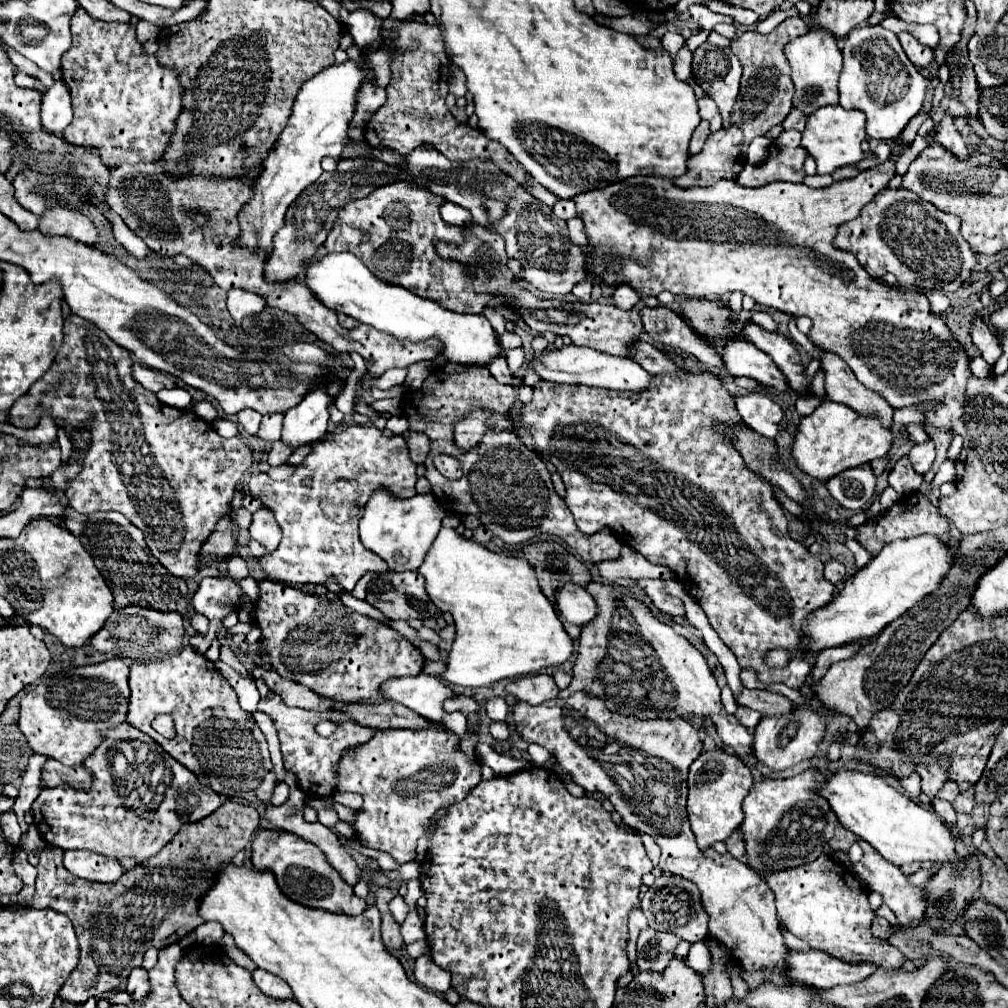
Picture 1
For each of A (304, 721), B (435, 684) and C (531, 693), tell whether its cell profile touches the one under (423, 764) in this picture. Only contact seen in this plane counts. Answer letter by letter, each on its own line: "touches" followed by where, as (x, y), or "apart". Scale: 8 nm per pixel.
A: touches (345, 755)
B: touches (446, 726)
C: apart

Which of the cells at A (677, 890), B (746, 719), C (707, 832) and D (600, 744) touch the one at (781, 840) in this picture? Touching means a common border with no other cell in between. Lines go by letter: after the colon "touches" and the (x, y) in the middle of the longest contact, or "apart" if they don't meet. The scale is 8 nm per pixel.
A: apart
B: apart
C: touches (742, 804)
D: touches (752, 868)

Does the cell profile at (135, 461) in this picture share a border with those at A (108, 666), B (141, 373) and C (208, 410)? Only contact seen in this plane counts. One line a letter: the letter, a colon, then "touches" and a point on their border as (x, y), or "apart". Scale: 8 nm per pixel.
A: apart
B: touches (138, 382)
C: touches (201, 418)

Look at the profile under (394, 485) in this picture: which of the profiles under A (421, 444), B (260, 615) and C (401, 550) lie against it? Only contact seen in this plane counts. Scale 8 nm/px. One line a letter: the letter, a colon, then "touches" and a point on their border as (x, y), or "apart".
A: touches (408, 450)
B: touches (281, 582)
C: touches (361, 517)

